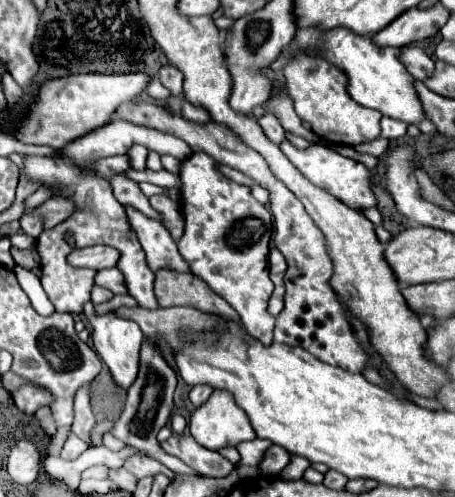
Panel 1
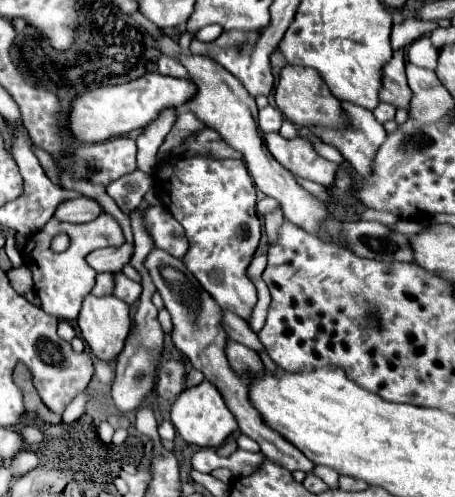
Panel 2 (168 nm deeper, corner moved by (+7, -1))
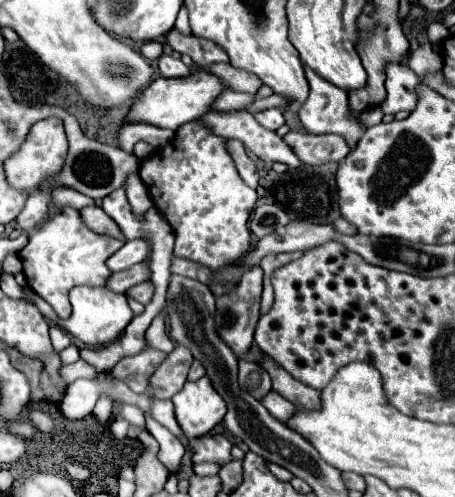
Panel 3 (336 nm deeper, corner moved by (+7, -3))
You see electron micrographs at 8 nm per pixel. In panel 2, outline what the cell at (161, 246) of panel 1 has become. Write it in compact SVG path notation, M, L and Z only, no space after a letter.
M154 247L152 253L146 257L144 267L148 269L160 297L164 299L164 305L166 305L170 317L172 317L172 333L170 333L172 343L220 391L222 399L226 401L226 407L236 417L240 433L254 439L260 445L260 453L264 457L268 457L272 463L278 463L280 467L284 467L288 471L298 469L304 473L312 473L314 463L308 457L304 457L300 449L296 449L292 443L288 443L278 431L272 431L264 423L262 415L256 411L256 407L252 405L252 401L248 397L248 383L230 369L228 357L224 351L228 335L222 327L222 309L212 299L212 295L208 295L208 291L204 291L204 287L200 287L198 279L186 269L186 265L180 259L168 255L166 251L160 251L158 247Z

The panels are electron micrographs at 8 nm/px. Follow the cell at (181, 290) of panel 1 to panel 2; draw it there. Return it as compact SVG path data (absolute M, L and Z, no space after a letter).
M224 311L224 329L228 333L228 337L244 347L250 347L252 351L260 353L260 351L266 351L264 345L260 343L258 335L248 327L248 323L244 319L240 319L236 313L230 313L230 311Z

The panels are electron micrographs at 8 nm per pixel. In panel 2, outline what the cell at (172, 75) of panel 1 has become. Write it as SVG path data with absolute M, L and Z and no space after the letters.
M168 55L158 57L158 73L170 75L170 77L180 77L180 79L184 79L188 75L186 67L178 59L172 59Z

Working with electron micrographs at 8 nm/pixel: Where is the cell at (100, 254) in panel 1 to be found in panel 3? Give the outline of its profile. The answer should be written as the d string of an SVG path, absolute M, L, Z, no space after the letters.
M132 239L132 241L126 241L122 245L122 249L116 251L112 257L108 257L106 265L112 273L114 271L124 271L124 269L144 261L146 255L148 255L148 243L142 241L142 239Z

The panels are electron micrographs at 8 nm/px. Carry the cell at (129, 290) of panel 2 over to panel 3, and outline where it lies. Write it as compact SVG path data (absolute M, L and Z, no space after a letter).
M144 281L144 283L138 283L132 289L128 289L126 291L126 297L132 297L132 299L136 299L136 301L140 301L140 303L146 305L146 303L150 303L152 293L154 293L152 281Z

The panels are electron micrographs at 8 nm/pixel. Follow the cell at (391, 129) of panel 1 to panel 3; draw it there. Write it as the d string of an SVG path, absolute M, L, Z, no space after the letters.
M390 63L386 67L388 97L382 105L382 111L386 115L396 115L398 111L412 111L418 101L418 95L416 95L418 83L420 83L420 79L408 65Z

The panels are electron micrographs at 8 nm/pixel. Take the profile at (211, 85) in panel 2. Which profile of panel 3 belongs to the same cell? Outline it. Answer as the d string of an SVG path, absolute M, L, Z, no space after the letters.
M226 89L212 103L212 111L218 111L218 113L248 111L248 105L252 105L252 101L254 101L254 95L252 93L238 93L234 89Z

